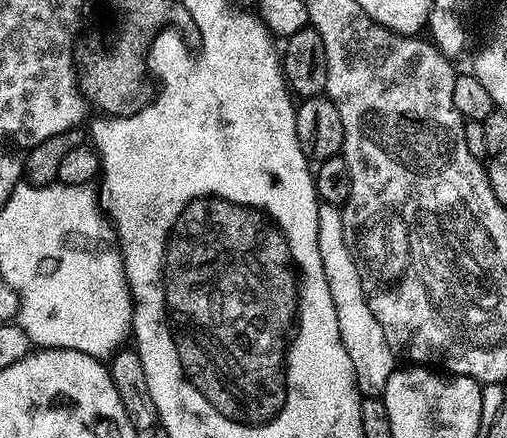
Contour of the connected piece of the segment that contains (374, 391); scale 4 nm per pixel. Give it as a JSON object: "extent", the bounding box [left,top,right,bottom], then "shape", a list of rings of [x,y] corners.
{"extent":[318,204,398,398],"shape":[[[321,204],[318,219],[318,251],[322,255],[322,271],[326,271],[326,283],[330,287],[330,299],[334,299],[334,315],[338,315],[338,331],[342,335],[342,347],[354,363],[356,386],[364,397],[383,398],[386,379],[398,367],[398,358],[386,343],[382,323],[374,319],[366,295],[362,291],[362,275],[352,262],[352,252],[346,247],[346,235],[340,218],[341,210],[331,205]]]}

